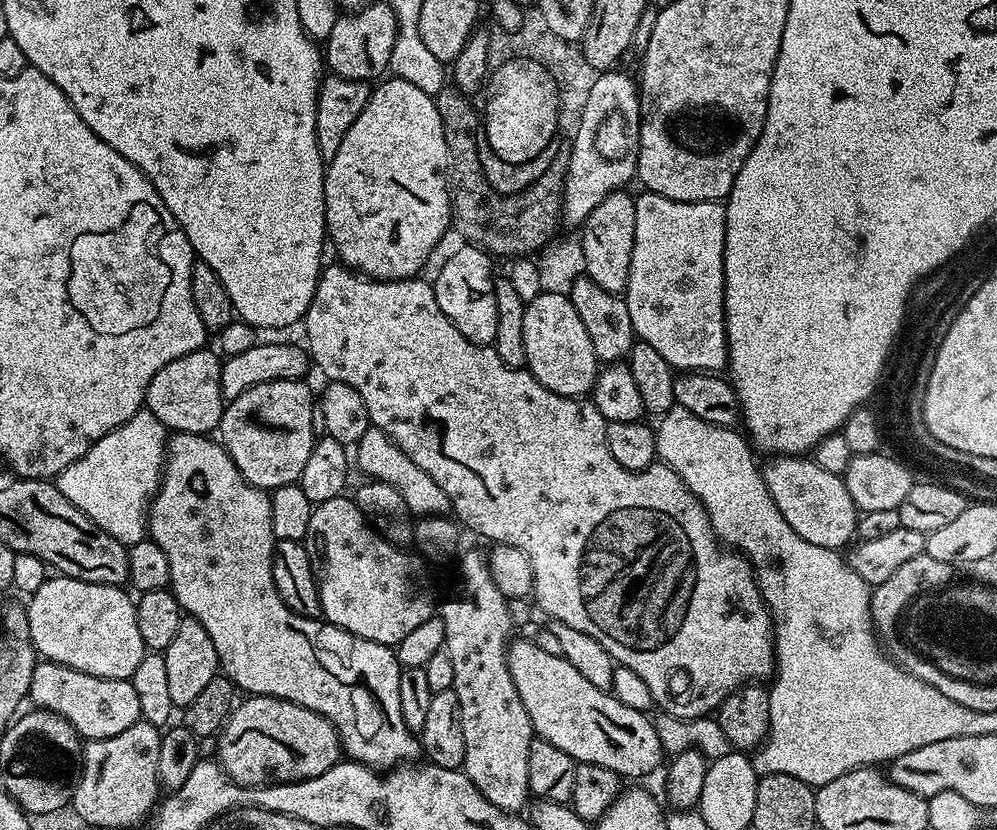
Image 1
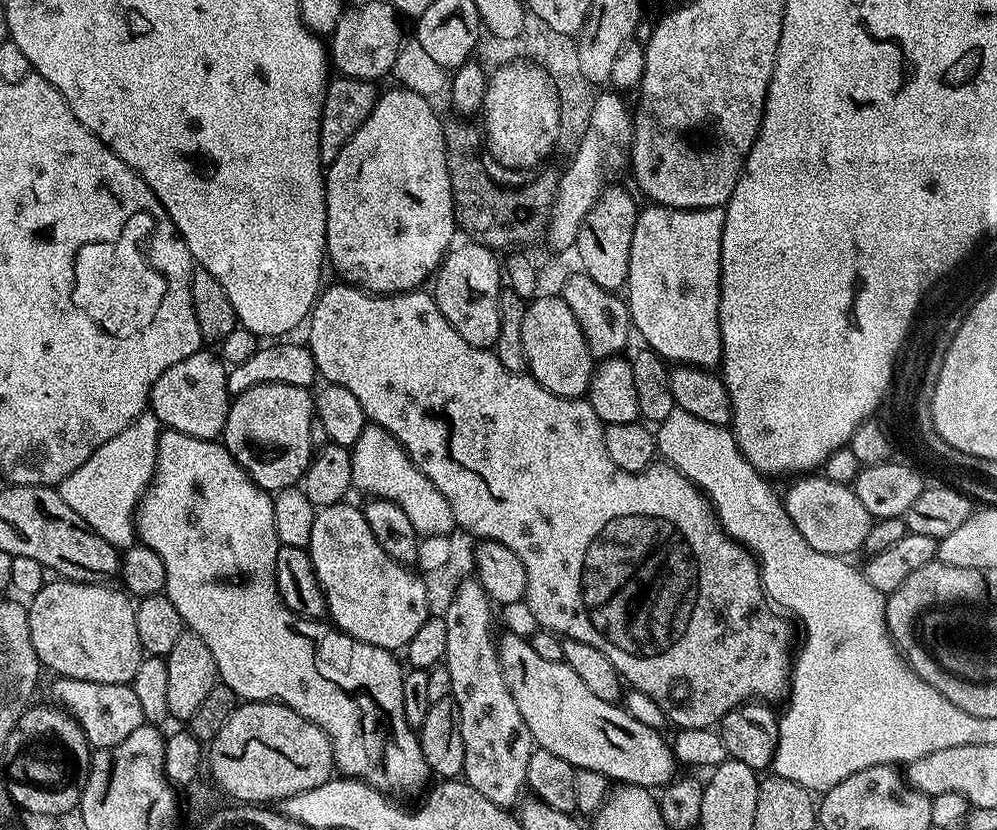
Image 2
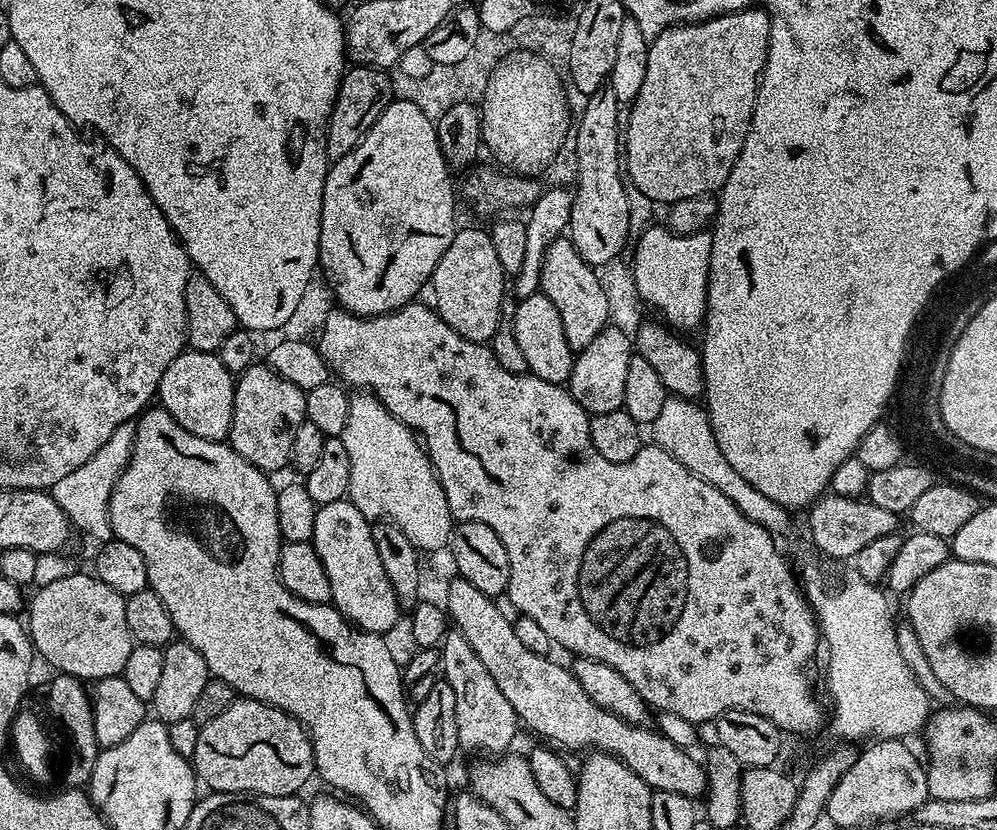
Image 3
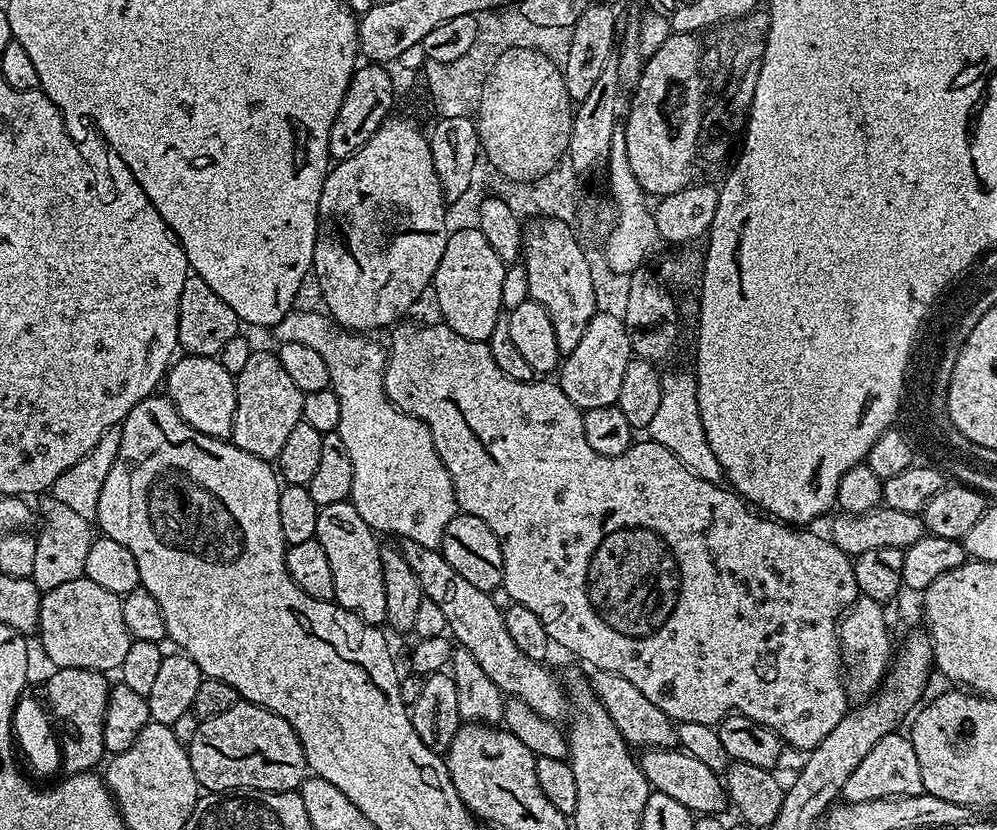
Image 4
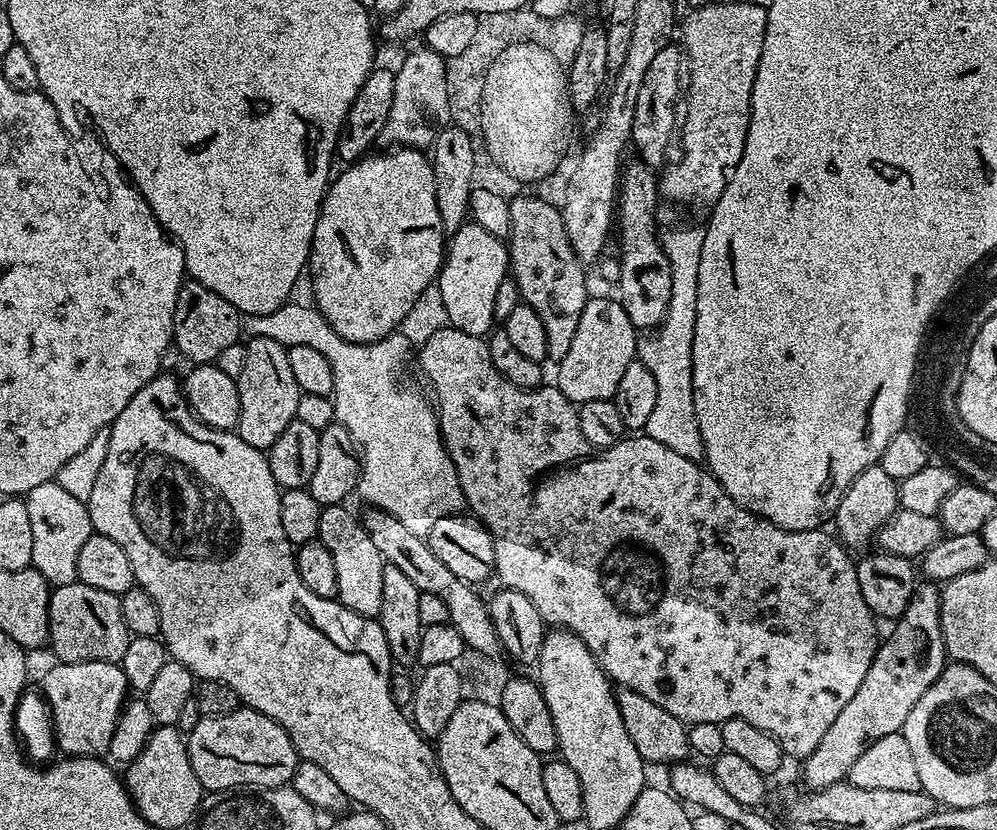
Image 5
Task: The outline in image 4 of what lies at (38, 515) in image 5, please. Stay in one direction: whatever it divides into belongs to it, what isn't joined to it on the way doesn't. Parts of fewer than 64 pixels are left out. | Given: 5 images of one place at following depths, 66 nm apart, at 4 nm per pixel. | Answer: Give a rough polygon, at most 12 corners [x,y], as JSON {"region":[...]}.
{"region":[[48,498],[31,580],[41,593],[84,575],[91,523]]}

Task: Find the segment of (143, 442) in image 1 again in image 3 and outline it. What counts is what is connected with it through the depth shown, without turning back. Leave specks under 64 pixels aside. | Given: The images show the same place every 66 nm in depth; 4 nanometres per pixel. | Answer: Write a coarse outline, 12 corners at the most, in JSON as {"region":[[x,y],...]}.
{"region":[[135,423],[118,426],[78,470],[54,482],[73,529],[113,539],[110,494],[128,465]]}

